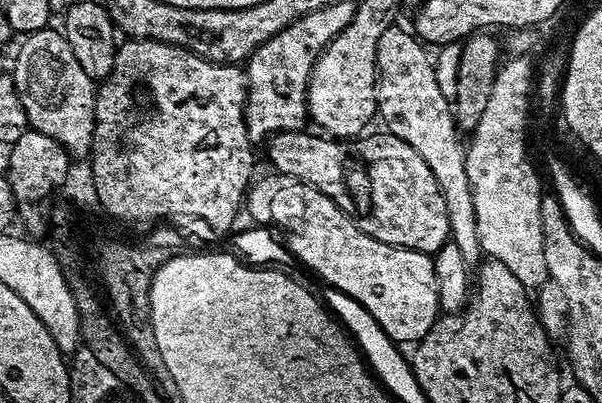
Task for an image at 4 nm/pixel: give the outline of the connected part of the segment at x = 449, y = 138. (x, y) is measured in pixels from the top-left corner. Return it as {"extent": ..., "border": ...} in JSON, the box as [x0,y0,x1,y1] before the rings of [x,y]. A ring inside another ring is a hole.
{"extent":[376,26,484,266],"border":[[[401,26],[384,30],[380,37],[380,46],[376,46],[378,70],[376,73],[376,87],[378,90],[377,115],[382,116],[385,131],[392,133],[396,138],[408,142],[424,162],[428,162],[428,170],[436,178],[440,186],[440,194],[444,194],[444,206],[448,210],[448,226],[450,227],[450,240],[460,246],[463,260],[469,266],[474,266],[483,259],[484,253],[480,246],[480,238],[476,230],[476,206],[472,202],[472,186],[468,182],[468,166],[466,165],[467,145],[461,140],[460,129],[454,120],[452,100],[444,96],[437,82],[438,73],[435,71],[435,61],[425,52],[423,41],[413,31],[405,32]]]}

